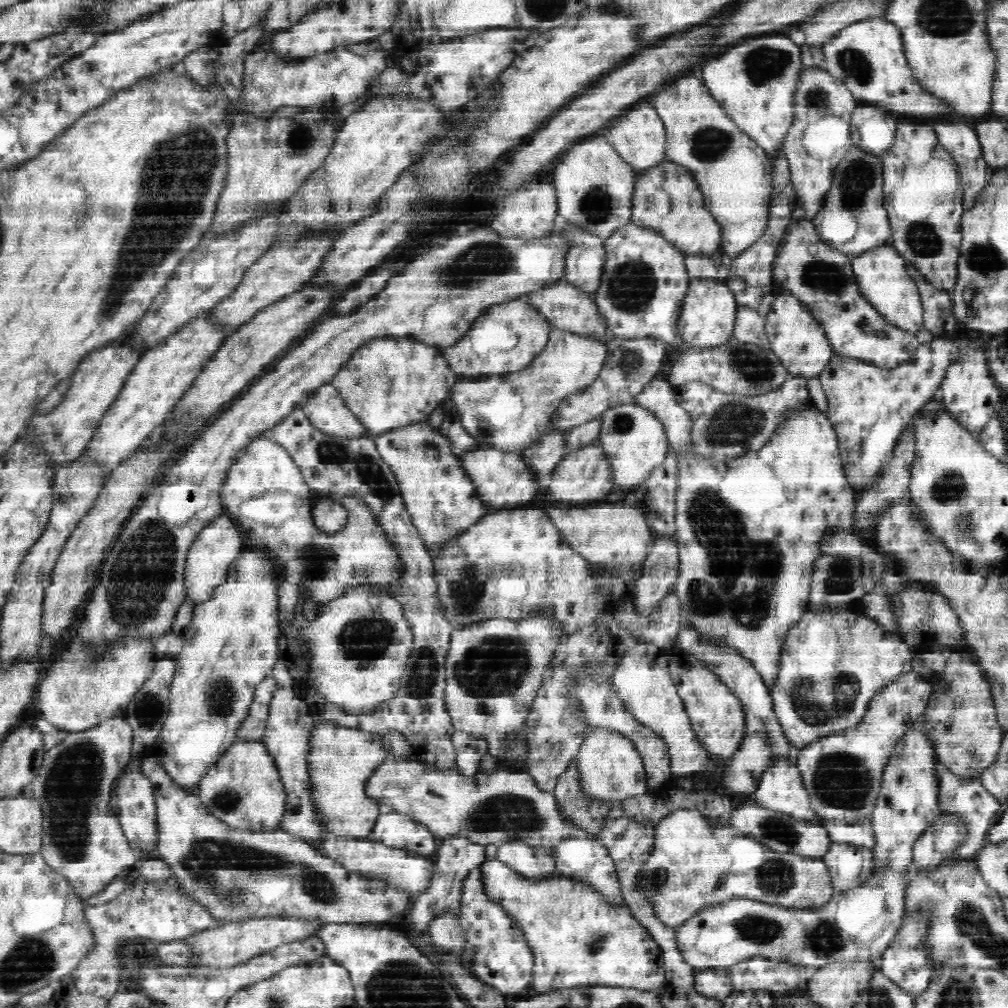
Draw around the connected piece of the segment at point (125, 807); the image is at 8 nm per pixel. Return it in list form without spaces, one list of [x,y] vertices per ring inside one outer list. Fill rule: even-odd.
[[[132,760],[132,766],[117,784],[117,815],[123,825],[124,834],[131,841],[131,847],[139,851],[151,851],[156,844],[156,807],[152,794],[152,783],[139,769],[139,760]]]

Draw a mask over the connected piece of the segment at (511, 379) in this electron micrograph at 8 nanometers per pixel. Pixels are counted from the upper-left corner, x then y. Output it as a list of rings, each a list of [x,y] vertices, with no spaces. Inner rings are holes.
[[[554,329],[544,350],[526,367],[500,375],[458,378],[452,387],[451,397],[458,407],[459,415],[466,431],[480,443],[504,450],[525,452],[538,442],[552,427],[551,420],[567,396],[592,384],[606,358],[606,344],[578,336],[574,333]]]

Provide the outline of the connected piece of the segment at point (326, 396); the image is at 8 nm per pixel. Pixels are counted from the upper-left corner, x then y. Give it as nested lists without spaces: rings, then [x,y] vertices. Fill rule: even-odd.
[[[331,383],[317,388],[300,406],[308,425],[336,437],[366,436],[364,425],[354,416]]]

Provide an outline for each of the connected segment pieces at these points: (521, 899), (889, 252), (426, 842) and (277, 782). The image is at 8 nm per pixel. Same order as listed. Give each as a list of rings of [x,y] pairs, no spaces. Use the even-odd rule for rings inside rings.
[[[497,858],[484,861],[480,867],[483,871],[484,891],[486,892],[486,895],[490,896],[492,900],[499,901],[499,903],[504,906],[504,909],[508,910],[508,913],[511,913],[512,917],[520,922],[520,926],[523,926],[524,932],[527,933],[530,946],[532,946],[532,949],[536,952],[533,981],[534,989],[537,992],[548,992],[550,989],[567,988],[580,984],[638,986],[640,989],[650,989],[666,982],[665,960],[662,958],[663,951],[660,949],[660,945],[656,943],[656,938],[652,937],[652,934],[644,927],[640,918],[636,918],[635,914],[632,913],[631,906],[622,899],[622,896],[620,896],[619,899],[614,899],[614,897],[607,896],[606,892],[601,892],[599,888],[595,888],[595,884],[592,884],[591,881],[583,880],[583,877],[566,876],[557,871],[550,872],[548,875],[538,877],[537,879],[525,877],[524,875],[515,872],[514,869]]]
[[[891,242],[876,245],[851,257],[853,271],[863,295],[887,317],[894,325],[915,332],[923,326],[923,304],[915,280],[907,271],[907,260],[896,250]]]
[[[391,809],[382,811],[367,838],[422,856],[434,854],[438,848],[434,834],[426,825],[403,812]]]
[[[241,737],[233,741],[224,754],[208,768],[194,791],[204,806],[218,820],[238,830],[266,832],[278,829],[287,805],[286,791],[275,763],[275,757],[261,739]]]

